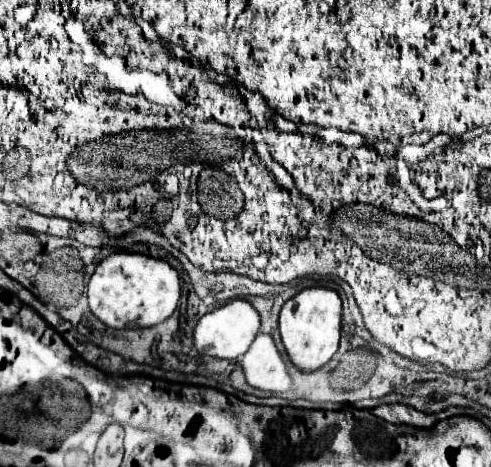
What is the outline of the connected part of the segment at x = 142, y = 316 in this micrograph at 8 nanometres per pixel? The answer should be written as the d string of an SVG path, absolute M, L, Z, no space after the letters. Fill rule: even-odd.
M114 253L98 263L88 283L90 311L108 327L138 329L166 321L180 299L180 279L166 261L142 253Z

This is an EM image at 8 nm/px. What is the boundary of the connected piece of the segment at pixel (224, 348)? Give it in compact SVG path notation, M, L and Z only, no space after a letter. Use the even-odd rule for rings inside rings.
M234 299L226 303L224 307L218 307L206 315L202 315L192 331L192 341L198 353L218 359L240 359L242 353L246 353L246 347L250 347L250 341L258 335L260 329L260 317L256 309L242 299Z

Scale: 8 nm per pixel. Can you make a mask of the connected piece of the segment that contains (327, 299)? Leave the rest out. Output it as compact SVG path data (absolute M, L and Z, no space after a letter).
M308 287L288 299L280 311L280 335L290 361L300 371L316 371L338 351L340 341L340 297L326 287Z

